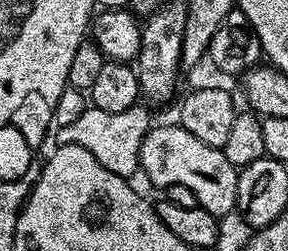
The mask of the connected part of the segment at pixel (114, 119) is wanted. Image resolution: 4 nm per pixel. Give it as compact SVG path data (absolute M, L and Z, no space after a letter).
M140 103L120 112L102 111L101 109L90 107L86 112L82 113L81 118L70 123L69 127L56 129L54 133L56 139L54 141L56 145L74 145L86 148L108 171L112 171L119 177L130 179L134 177L135 172L139 172L142 139L145 138L151 127L150 115L147 109L143 107L143 104Z

